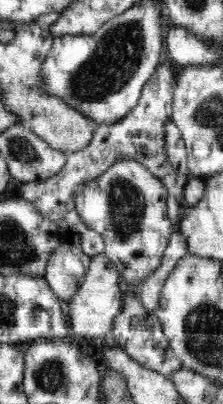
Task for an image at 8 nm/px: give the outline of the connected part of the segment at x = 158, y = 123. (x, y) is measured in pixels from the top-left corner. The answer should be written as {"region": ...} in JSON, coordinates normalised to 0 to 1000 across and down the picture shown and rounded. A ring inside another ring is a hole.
{"region":[[[709,161],[695,183],[682,183],[659,208],[646,208],[619,257],[547,297],[511,302],[493,312],[439,309],[408,342],[404,361],[309,386],[296,408],[247,436],[224,438],[211,448],[99,453],[90,460],[90,485],[130,495],[197,540],[265,559],[291,574],[296,592],[350,599],[395,636],[471,624],[466,592],[448,577],[417,574],[377,554],[341,522],[332,493],[395,446],[453,433],[484,411],[498,411],[502,401],[520,399],[520,391],[610,391],[610,399],[628,399],[637,408],[664,413],[664,421],[735,453],[758,480],[785,485],[803,500],[816,498],[825,460],[857,436],[798,431],[771,418],[744,391],[744,369],[735,369],[735,309],[767,287],[785,188],[789,183],[753,163]]]}

